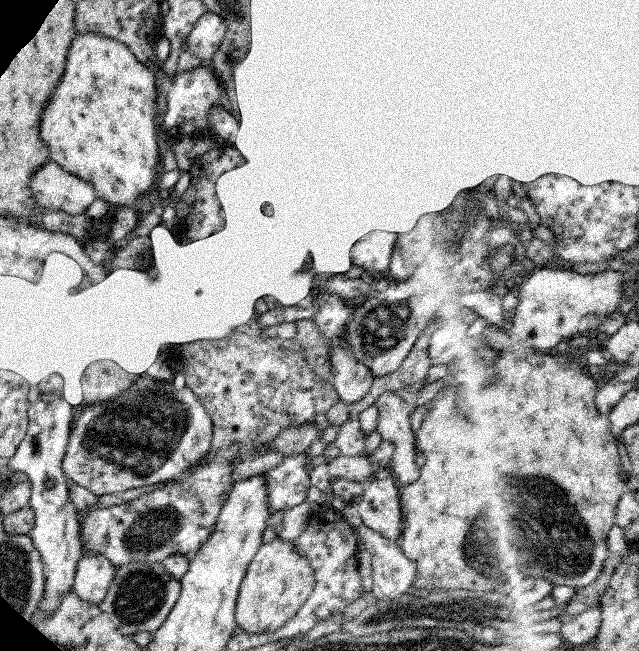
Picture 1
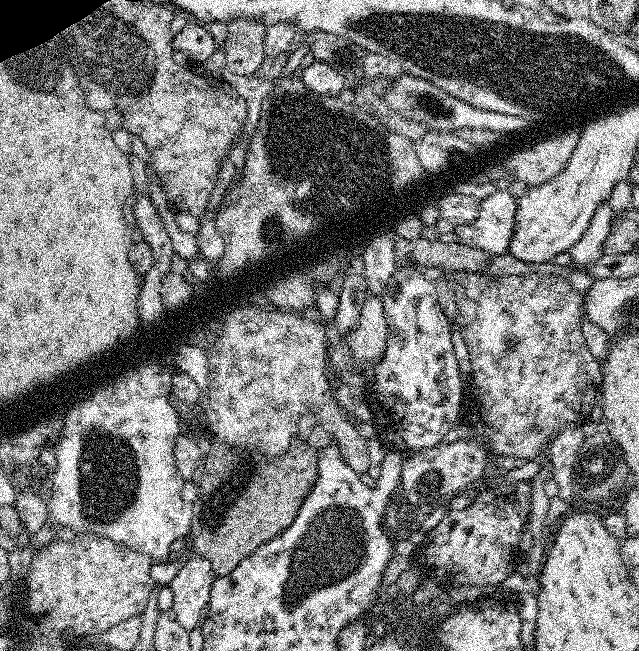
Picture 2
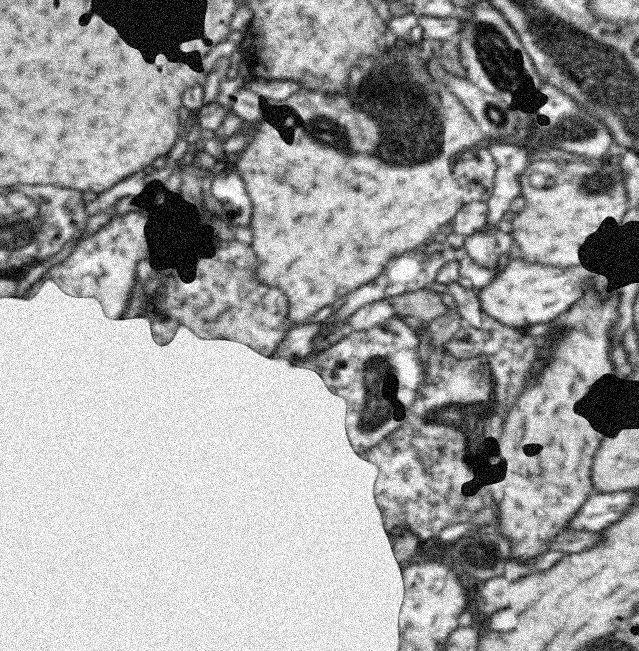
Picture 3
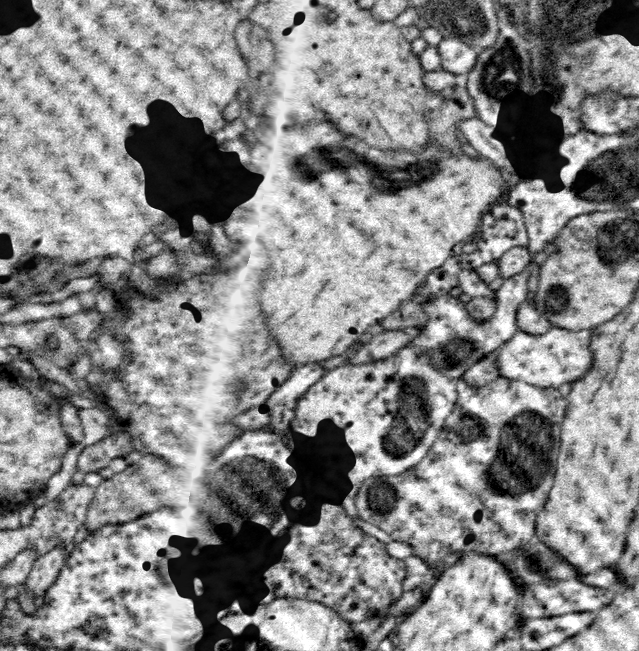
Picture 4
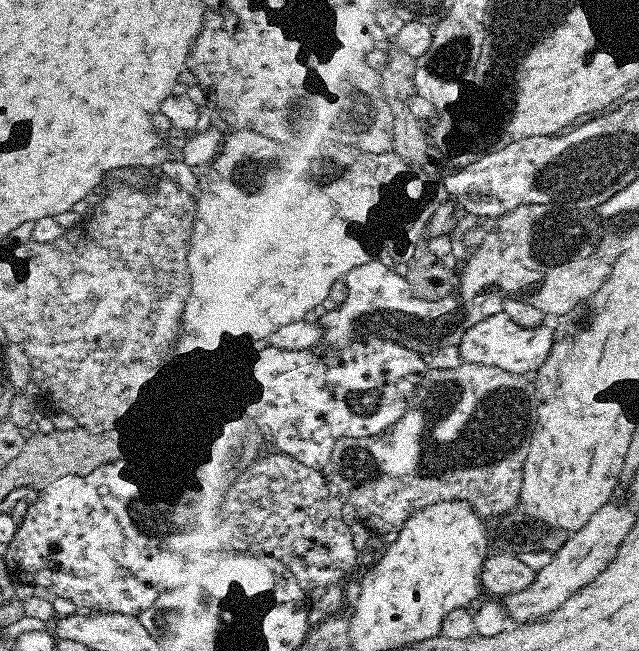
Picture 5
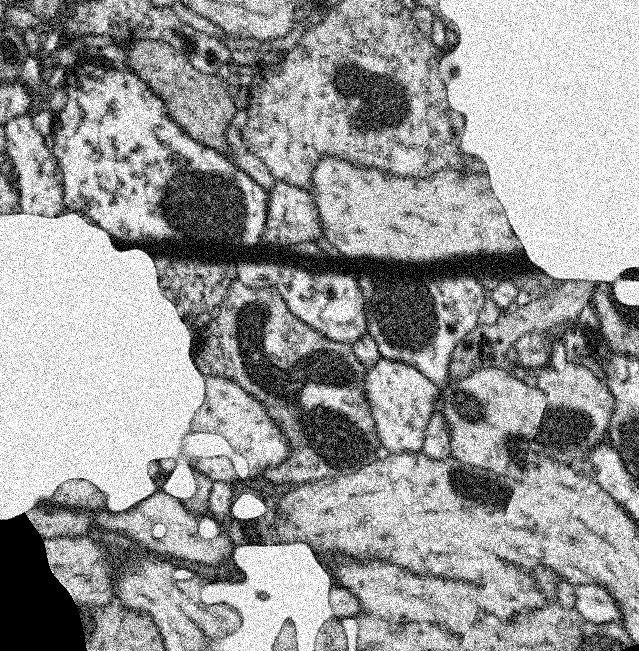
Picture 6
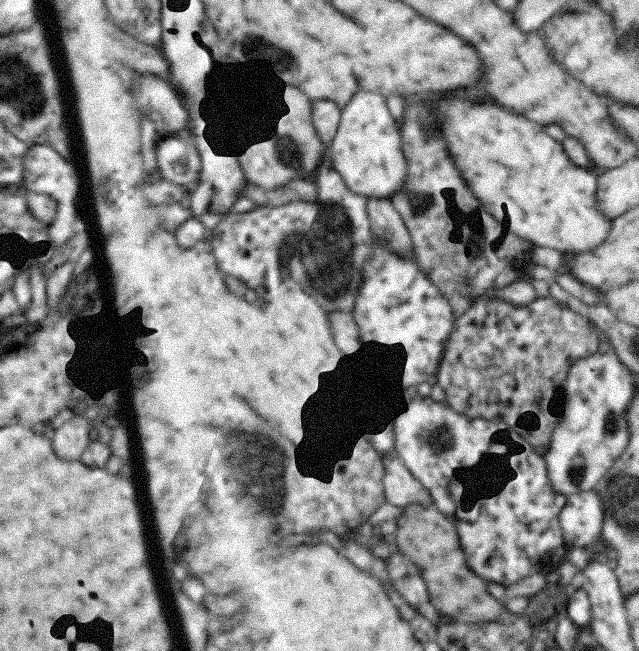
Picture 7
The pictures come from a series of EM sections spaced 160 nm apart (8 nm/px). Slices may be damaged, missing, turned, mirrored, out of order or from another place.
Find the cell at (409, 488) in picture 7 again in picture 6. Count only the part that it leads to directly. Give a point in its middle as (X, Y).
(239, 154)

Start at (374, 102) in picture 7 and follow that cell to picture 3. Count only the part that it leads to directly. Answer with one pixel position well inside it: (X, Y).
(522, 294)

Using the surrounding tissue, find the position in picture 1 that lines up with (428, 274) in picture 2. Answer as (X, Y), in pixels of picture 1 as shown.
(341, 400)

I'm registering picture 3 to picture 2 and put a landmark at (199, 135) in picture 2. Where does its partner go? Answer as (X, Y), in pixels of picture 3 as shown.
(312, 18)

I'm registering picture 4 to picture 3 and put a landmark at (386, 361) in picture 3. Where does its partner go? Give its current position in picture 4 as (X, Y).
(418, 374)

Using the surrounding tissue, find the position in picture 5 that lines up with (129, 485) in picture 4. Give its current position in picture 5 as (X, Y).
(55, 438)

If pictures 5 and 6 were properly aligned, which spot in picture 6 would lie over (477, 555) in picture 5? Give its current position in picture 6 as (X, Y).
(207, 462)

